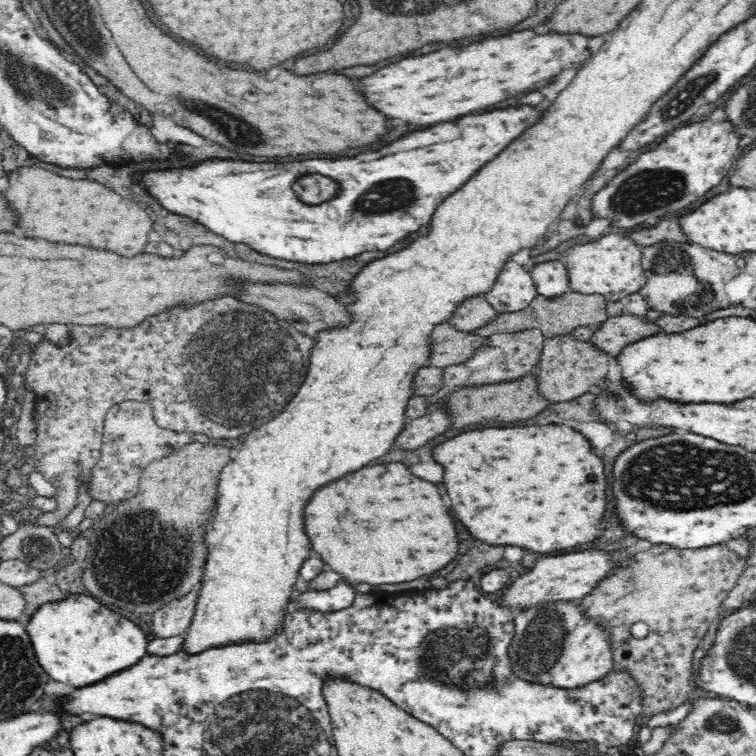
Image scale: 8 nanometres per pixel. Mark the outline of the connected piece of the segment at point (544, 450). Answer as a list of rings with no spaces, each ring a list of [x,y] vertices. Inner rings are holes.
[[[506,426],[506,428],[480,428],[480,430],[472,430],[472,432],[462,432],[456,438],[450,438],[438,446],[432,448],[432,458],[444,468],[444,478],[442,478],[442,486],[446,488],[446,496],[452,500],[450,508],[452,514],[456,516],[456,520],[468,530],[470,536],[492,544],[492,546],[520,546],[532,552],[552,552],[552,550],[562,550],[568,546],[576,546],[576,544],[584,544],[588,540],[592,540],[596,536],[596,524],[602,518],[602,512],[606,510],[606,474],[602,468],[602,462],[588,452],[590,444],[588,440],[568,428],[568,426]]]

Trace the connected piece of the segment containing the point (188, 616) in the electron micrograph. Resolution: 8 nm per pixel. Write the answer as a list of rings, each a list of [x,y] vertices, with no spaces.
[[[196,585],[181,598],[168,602],[151,614],[153,632],[158,638],[166,638],[174,634],[183,634],[194,618],[201,587]]]

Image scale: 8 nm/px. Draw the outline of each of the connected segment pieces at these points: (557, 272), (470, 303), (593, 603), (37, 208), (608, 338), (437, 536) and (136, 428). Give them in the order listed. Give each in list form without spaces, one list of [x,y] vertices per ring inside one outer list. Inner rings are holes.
[[[564,260],[538,263],[530,271],[539,295],[553,299],[570,291]]]
[[[478,295],[462,302],[448,324],[454,326],[455,329],[474,333],[478,329],[490,326],[494,320],[498,320],[499,316],[500,313],[491,306],[484,296]]]
[[[726,542],[698,549],[677,549],[666,545],[654,545],[646,551],[638,551],[633,558],[634,566],[622,566],[614,578],[598,585],[593,593],[580,601],[586,611],[604,618],[609,630],[613,631],[613,641],[616,642],[613,652],[614,667],[629,667],[629,670],[640,678],[645,687],[644,718],[655,713],[686,703],[692,694],[691,662],[692,654],[699,640],[706,634],[712,620],[718,618],[721,612],[727,612],[724,603],[729,593],[736,588],[740,576],[748,566],[749,557],[742,558],[728,548]],[[638,621],[646,622],[649,633],[642,639],[636,639],[630,634],[630,627]]]
[[[22,166],[10,174],[9,186],[3,194],[21,219],[18,232],[24,230],[24,234],[34,238],[106,248],[118,254],[136,256],[146,246],[148,232],[152,232],[148,212],[144,212],[134,200],[124,198],[94,180],[76,180],[58,176],[40,166]]]
[[[622,314],[607,318],[600,324],[592,340],[598,344],[598,347],[607,350],[611,356],[616,356],[626,344],[658,332],[660,332],[660,326],[656,322],[650,322],[645,316]]]
[[[400,462],[364,466],[358,472],[318,488],[304,506],[304,530],[312,550],[350,585],[410,582],[446,566],[456,556],[458,546],[452,518],[448,516],[438,488],[412,476]]]
[[[122,401],[105,414],[101,452],[97,462],[88,468],[86,495],[90,502],[104,502],[108,508],[127,501],[136,494],[142,468],[166,458],[186,442],[192,441],[191,433],[162,428],[155,418],[150,402]]]

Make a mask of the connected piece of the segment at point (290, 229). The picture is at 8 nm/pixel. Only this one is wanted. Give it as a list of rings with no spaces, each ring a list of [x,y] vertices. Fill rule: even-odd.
[[[508,108],[494,110],[488,114],[462,116],[452,122],[442,122],[432,126],[430,130],[408,132],[396,138],[394,142],[376,148],[364,150],[356,156],[342,158],[308,158],[294,160],[288,164],[280,162],[244,162],[232,158],[204,158],[194,164],[184,166],[166,166],[166,168],[150,168],[132,174],[132,180],[142,186],[164,210],[180,216],[188,216],[216,232],[230,242],[242,242],[272,258],[304,262],[304,264],[322,264],[332,260],[342,260],[356,256],[364,250],[384,250],[404,238],[408,232],[420,228],[420,224],[428,224],[436,206],[454,190],[458,190],[468,178],[472,178],[488,160],[496,158],[500,150],[504,150],[526,126],[534,124],[538,114],[532,108]],[[318,172],[322,176],[332,178],[340,188],[336,196],[320,206],[300,204],[292,192],[292,184],[302,174]]]

